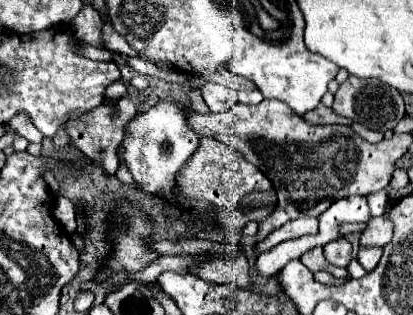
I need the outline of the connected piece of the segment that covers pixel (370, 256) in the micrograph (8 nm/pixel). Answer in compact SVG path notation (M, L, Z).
M360 246L360 250L358 250L358 262L362 264L362 268L366 272L372 272L376 268L380 256L382 256L382 248L376 248L376 246L370 246L370 248Z

